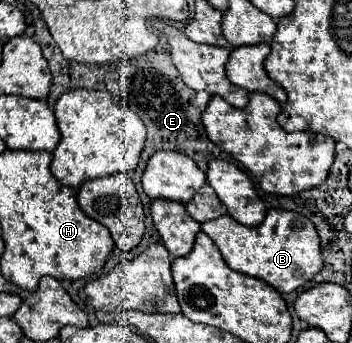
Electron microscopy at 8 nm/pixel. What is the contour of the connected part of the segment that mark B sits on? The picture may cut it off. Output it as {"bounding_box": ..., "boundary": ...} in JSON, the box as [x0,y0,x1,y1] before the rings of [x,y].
{"bounding_box":[202,209,322,295],"boundary":[[[270,209],[258,227],[240,225],[230,215],[224,215],[220,219],[202,223],[202,231],[218,245],[230,269],[262,279],[282,295],[302,287],[322,269],[320,239],[316,227],[300,213]]]}

